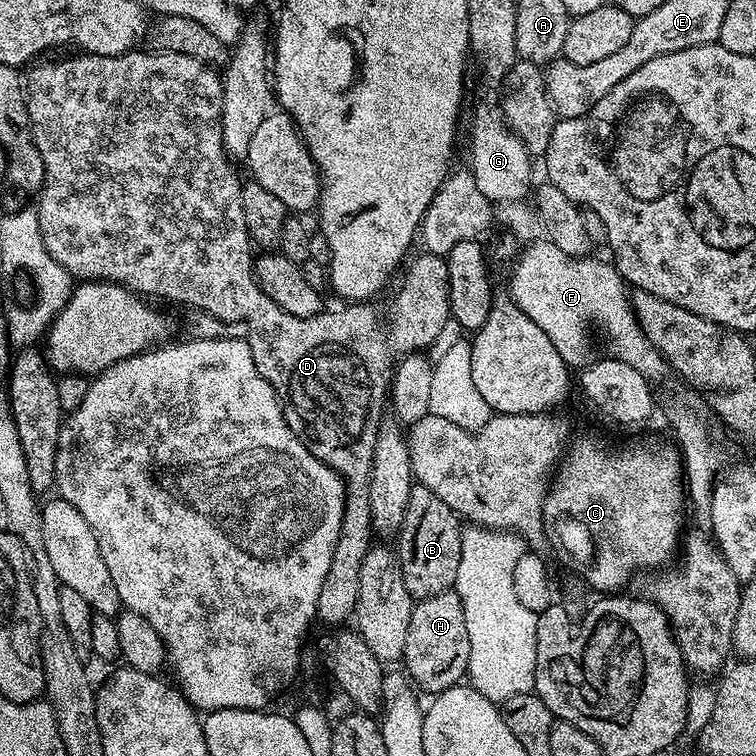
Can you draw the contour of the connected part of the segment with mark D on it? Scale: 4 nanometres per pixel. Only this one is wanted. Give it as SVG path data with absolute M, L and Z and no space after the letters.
M133 50L123 52L120 56L94 56L91 54L76 54L69 60L56 60L53 64L37 63L29 76L26 76L26 99L28 113L32 123L32 142L44 163L44 189L38 194L38 211L40 213L40 229L42 242L46 242L46 250L54 262L58 262L73 278L80 282L102 280L120 284L130 288L137 294L148 298L161 296L164 300L173 300L176 304L189 304L192 308L200 308L201 313L213 316L219 320L241 320L248 327L247 341L254 354L254 366L258 366L258 374L270 382L276 391L284 409L284 417L290 430L305 441L315 445L316 457L324 464L329 464L340 475L348 489L344 497L344 517L342 530L338 538L338 546L334 550L334 558L330 564L330 574L322 584L322 594L318 594L318 616L322 621L332 626L344 626L356 614L358 602L358 582L362 574L362 562L366 558L370 545L373 543L374 529L370 514L370 498L368 497L368 479L372 473L374 446L378 438L380 420L386 414L386 401L390 396L390 370L395 369L401 356L409 356L411 352L424 352L444 332L444 327L450 324L452 307L450 306L450 286L448 285L448 261L445 257L436 256L432 252L421 251L420 257L408 268L392 305L388 308L384 320L372 302L352 302L340 306L337 312L325 310L311 320L294 318L294 314L286 314L278 302L274 302L265 294L256 281L256 265L254 263L254 245L252 236L246 226L246 214L242 214L242 180L236 177L233 161L224 150L222 142L222 98L224 97L224 81L221 73L213 65L198 62L198 58L190 58L186 54L170 54L169 52L153 52L151 50Z

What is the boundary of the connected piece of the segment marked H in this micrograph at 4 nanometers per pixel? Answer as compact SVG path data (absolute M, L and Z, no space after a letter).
M449 590L415 601L402 657L402 665L409 678L427 694L445 692L467 677L469 662L470 634L466 634L466 614L457 592Z

